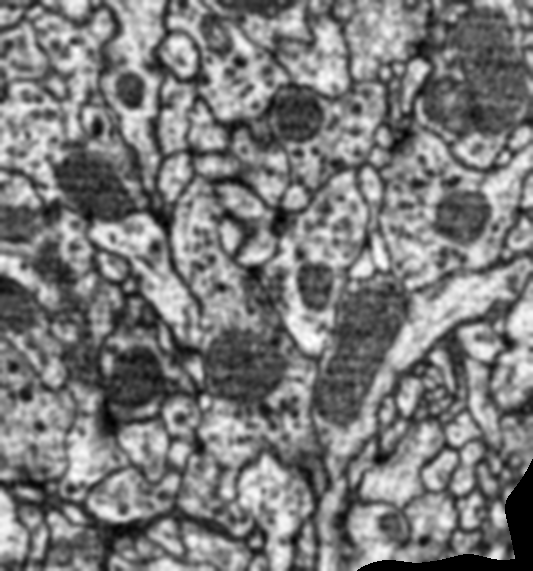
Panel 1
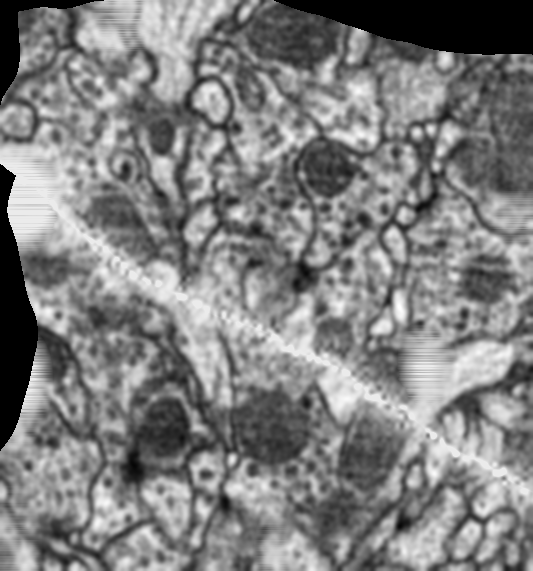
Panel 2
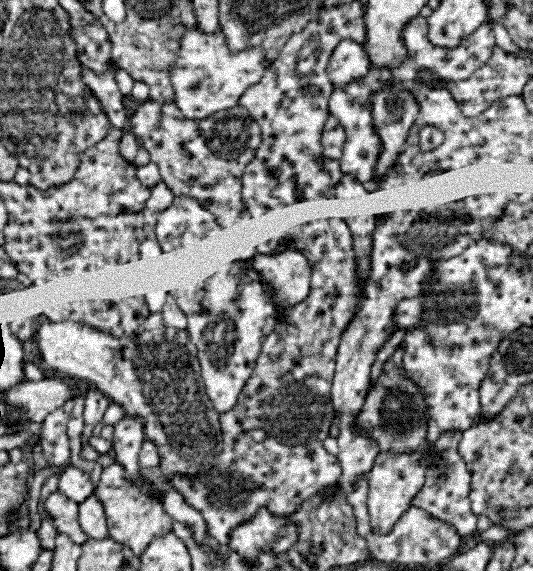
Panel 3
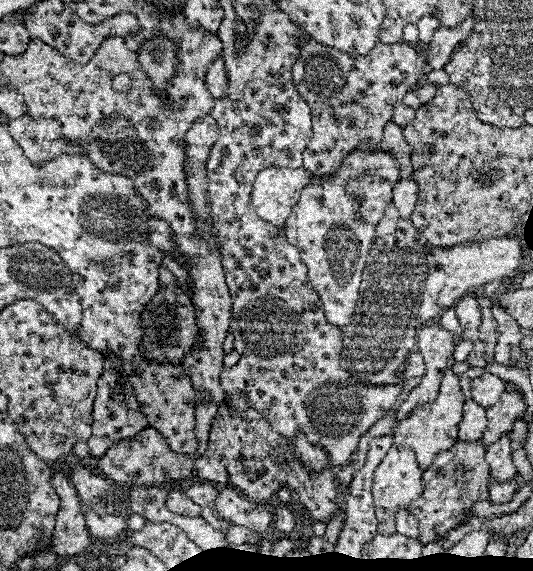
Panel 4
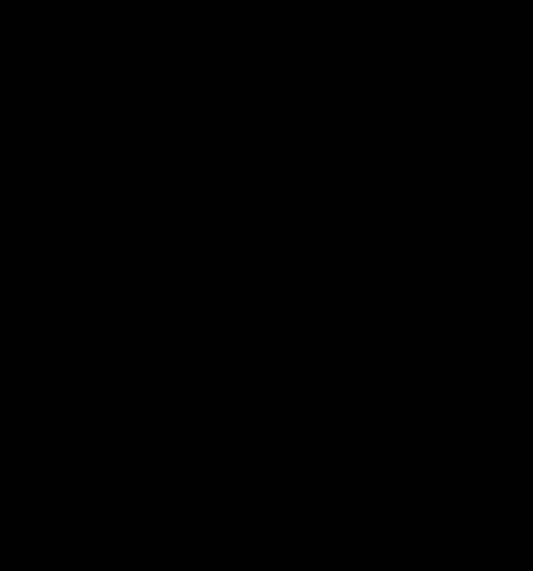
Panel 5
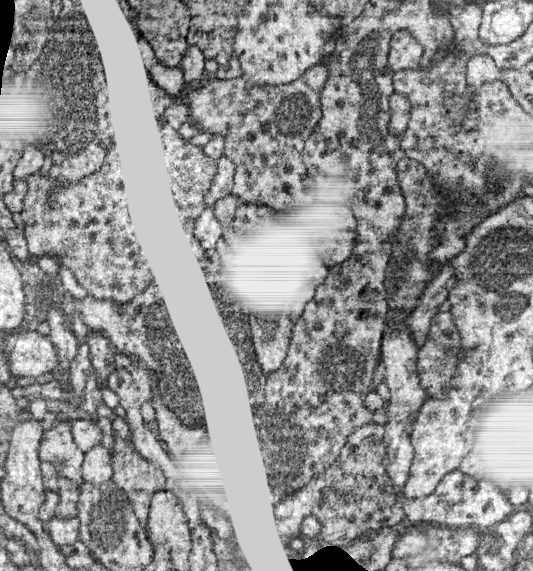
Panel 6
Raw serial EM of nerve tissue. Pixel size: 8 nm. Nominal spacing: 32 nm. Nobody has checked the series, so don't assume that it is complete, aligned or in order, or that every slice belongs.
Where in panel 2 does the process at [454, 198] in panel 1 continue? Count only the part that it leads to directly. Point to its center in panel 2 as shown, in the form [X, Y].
[464, 280]

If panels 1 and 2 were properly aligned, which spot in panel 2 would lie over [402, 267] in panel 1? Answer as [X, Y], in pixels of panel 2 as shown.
[423, 326]

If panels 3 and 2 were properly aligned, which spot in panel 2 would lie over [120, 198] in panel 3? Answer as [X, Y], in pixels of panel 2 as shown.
[433, 240]

